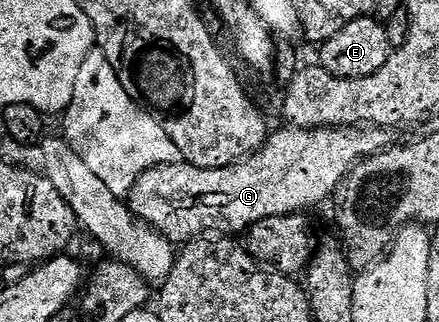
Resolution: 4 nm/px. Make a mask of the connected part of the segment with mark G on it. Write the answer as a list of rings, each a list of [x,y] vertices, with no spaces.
[[[291,124],[285,127],[285,130],[273,129],[263,148],[248,155],[243,162],[235,162],[233,166],[198,168],[181,160],[171,166],[156,166],[148,170],[129,192],[126,199],[128,207],[136,218],[154,227],[173,244],[193,242],[205,236],[236,236],[258,224],[258,220],[308,212],[311,206],[327,198],[329,201],[339,188],[340,181],[370,150],[364,143],[365,131],[360,128],[323,126],[317,130],[301,130]]]

